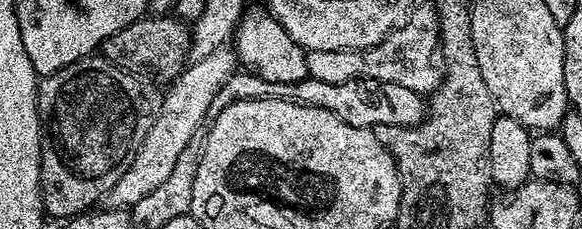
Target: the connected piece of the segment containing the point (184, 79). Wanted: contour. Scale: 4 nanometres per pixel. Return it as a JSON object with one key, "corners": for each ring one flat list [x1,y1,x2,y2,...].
{"corners":[[225,48,218,52,210,52,206,60,185,65,180,75,172,79,170,85,163,91,160,114,146,132,146,140,142,140,142,148,138,148,130,168,122,172,118,184,114,184,114,188,110,188,108,195,103,198,103,205,107,209,128,210,134,204,138,204,138,200,150,196,150,192,154,192,154,188,159,188,170,176,170,172,174,172,174,164,178,164,178,156,182,156,182,152,193,145,192,137,195,136,200,121,204,117,205,119,209,117,218,88,222,88,222,84,226,84,228,77,237,73,238,58,235,53,232,55,230,50]]}

